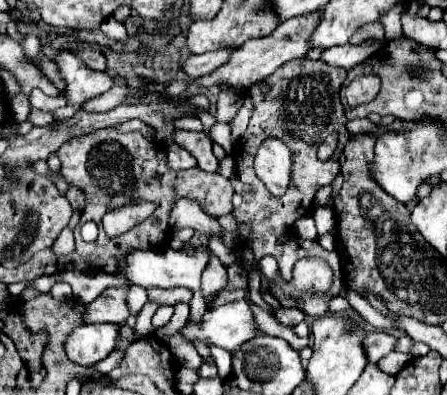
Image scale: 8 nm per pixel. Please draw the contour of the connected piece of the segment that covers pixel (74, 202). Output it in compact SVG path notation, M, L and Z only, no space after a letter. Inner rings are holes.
M75 185L69 187L69 203L71 203L73 211L83 211L83 207L85 207L85 193Z

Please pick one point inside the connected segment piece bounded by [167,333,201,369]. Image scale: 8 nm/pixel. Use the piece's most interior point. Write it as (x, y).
(185, 352)

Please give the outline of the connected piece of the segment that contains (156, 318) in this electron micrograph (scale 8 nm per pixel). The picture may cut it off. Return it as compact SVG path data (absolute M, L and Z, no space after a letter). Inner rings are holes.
M165 305L165 307L159 307L157 313L153 315L153 325L159 327L159 325L167 325L173 317L173 307L171 305Z

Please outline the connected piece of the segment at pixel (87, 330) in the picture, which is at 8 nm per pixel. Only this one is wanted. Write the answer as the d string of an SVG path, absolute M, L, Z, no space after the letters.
M93 323L79 327L65 343L69 359L75 359L75 363L83 367L93 367L111 355L115 343L119 341L119 331L121 325L117 323Z

